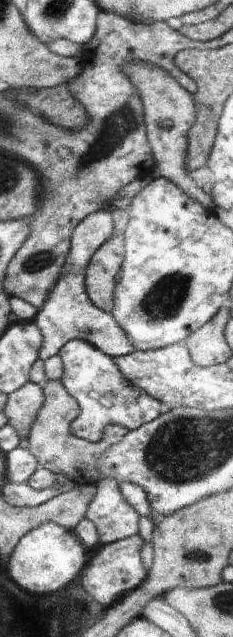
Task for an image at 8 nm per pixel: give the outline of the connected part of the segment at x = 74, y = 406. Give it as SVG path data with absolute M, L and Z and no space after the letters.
M52 379L46 381L43 386L44 405L40 407L36 419L30 425L28 431L28 448L30 453L36 456L38 468L51 469L56 475L63 474L68 479L76 483L83 482L83 477L79 471L80 467L96 467L96 459L112 445L120 443L122 438L129 432L129 429L121 425L108 425L104 429L102 439L97 442L88 441L76 437L70 430L70 424L78 417L80 406L76 403L74 397L66 391L61 379Z

